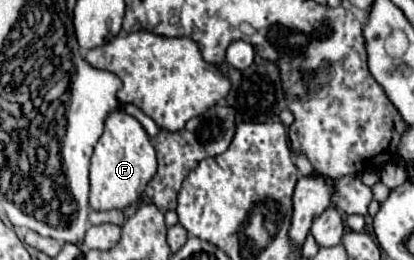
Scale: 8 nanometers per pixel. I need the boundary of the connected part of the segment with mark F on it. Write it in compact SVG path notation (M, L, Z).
M122 109L112 111L104 121L104 133L90 161L90 207L96 211L124 209L138 201L146 183L156 173L156 151L144 127Z

